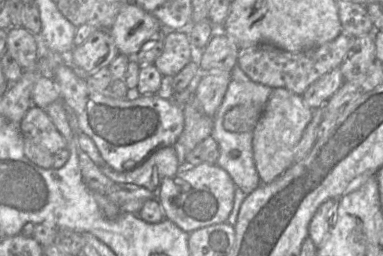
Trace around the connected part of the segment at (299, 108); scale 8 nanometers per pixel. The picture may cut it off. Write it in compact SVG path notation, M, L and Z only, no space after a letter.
M273 88L253 130L253 158L261 183L274 181L294 163L295 148L312 117L313 110L301 95L286 88Z

